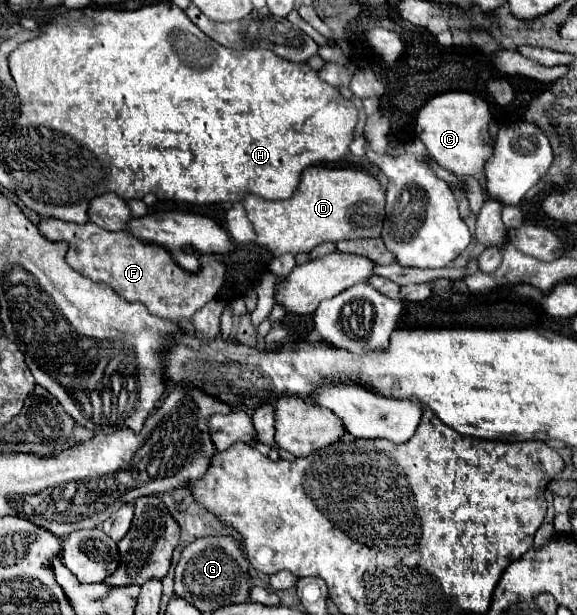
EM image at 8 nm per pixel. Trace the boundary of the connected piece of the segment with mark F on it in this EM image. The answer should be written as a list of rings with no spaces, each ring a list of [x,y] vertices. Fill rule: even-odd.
[[[41,219],[37,229],[45,239],[69,241],[67,263],[73,269],[79,269],[79,273],[85,273],[95,281],[111,285],[123,299],[141,301],[151,313],[171,321],[191,319],[195,311],[199,311],[217,295],[225,281],[227,267],[215,255],[203,255],[203,269],[199,273],[189,273],[173,261],[171,253],[165,247],[141,243],[127,231],[111,233],[97,227],[95,223],[71,225],[59,219]]]

